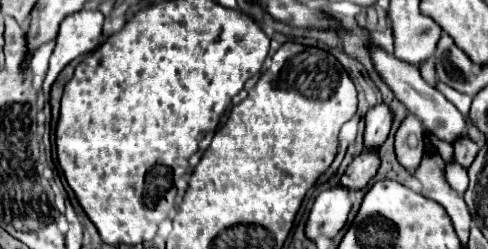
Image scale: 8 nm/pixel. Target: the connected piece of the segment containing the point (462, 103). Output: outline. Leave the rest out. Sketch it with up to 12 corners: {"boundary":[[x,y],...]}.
{"boundary":[[437,82],[436,88],[465,117],[472,98],[448,85]]}

